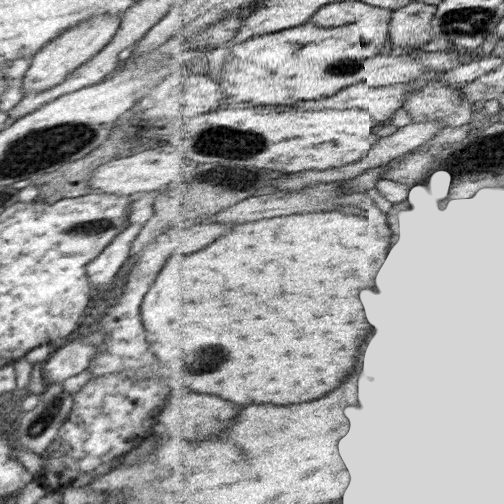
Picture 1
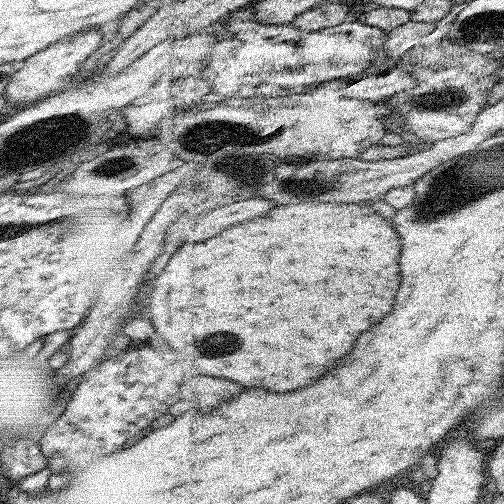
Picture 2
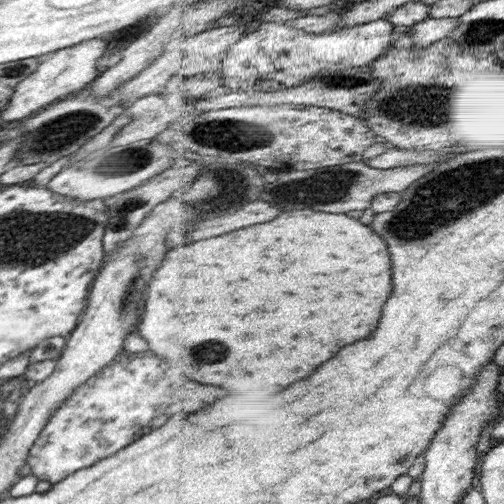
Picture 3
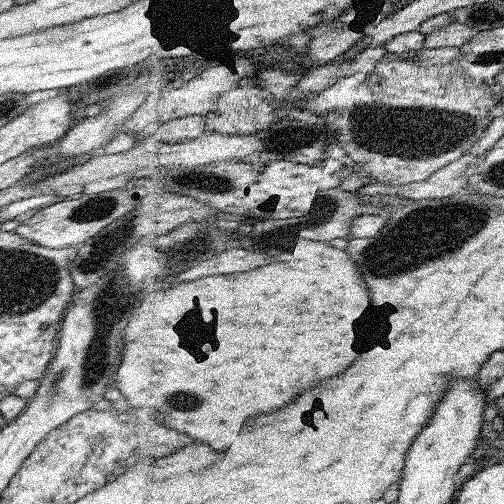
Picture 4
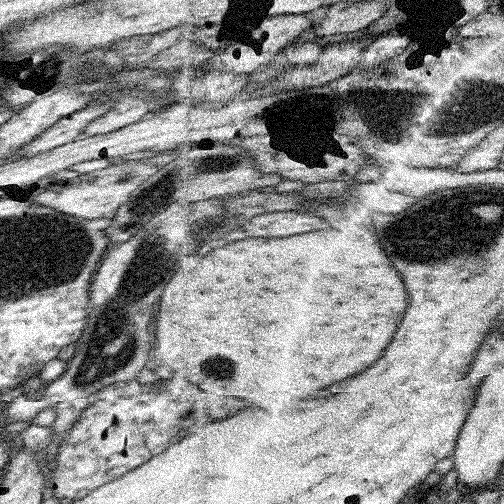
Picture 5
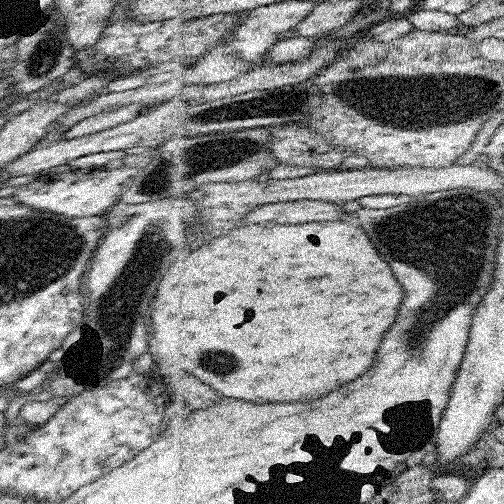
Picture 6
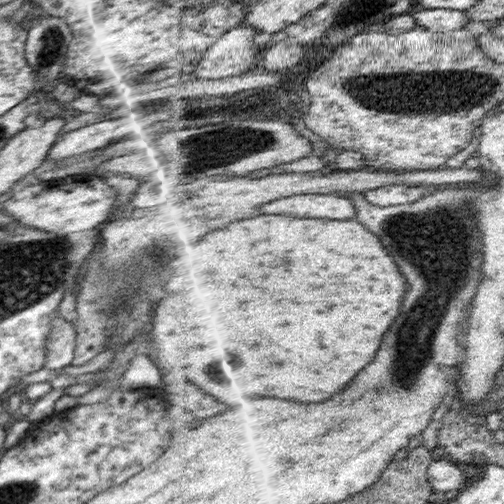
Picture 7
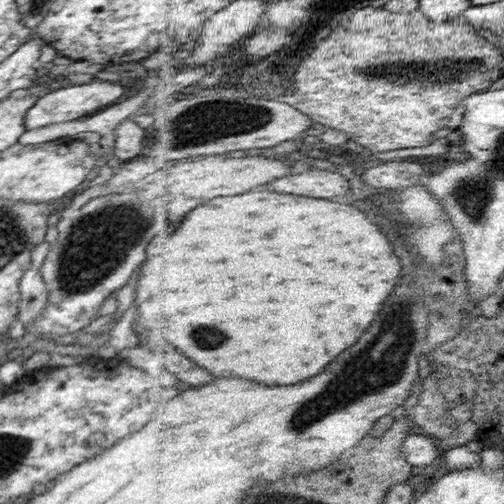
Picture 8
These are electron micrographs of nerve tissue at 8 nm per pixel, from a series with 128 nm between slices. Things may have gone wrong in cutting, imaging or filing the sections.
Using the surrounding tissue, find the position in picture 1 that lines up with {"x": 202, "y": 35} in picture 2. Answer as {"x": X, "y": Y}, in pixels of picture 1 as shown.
{"x": 213, "y": 40}

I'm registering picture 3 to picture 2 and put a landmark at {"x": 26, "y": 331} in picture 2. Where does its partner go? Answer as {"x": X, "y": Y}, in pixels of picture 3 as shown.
{"x": 15, "y": 337}

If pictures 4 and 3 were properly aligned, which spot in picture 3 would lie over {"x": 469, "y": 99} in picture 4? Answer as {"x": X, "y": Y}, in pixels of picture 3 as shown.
{"x": 483, "y": 70}

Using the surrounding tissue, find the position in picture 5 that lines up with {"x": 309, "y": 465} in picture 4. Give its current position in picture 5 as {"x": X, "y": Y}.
{"x": 361, "y": 442}

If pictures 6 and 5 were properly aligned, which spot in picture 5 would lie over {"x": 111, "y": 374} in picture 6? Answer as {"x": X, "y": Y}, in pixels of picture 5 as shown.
{"x": 113, "y": 382}

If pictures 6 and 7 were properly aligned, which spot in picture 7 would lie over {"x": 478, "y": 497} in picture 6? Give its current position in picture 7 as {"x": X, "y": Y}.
{"x": 476, "y": 490}

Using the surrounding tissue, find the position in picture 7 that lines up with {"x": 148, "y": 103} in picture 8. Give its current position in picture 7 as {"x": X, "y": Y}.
{"x": 160, "y": 130}

